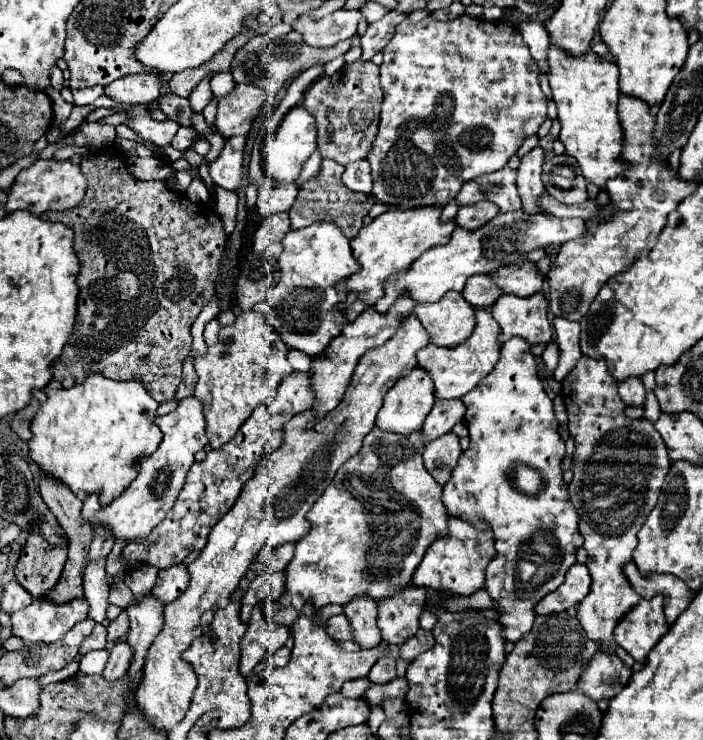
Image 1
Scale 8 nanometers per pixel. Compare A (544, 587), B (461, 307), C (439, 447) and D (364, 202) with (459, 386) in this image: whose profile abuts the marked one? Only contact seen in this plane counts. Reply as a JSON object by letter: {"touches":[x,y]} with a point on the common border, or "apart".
{"A":{"touches":[486,376]},"B":{"touches":[461,343]},"C":"apart","D":"apart"}

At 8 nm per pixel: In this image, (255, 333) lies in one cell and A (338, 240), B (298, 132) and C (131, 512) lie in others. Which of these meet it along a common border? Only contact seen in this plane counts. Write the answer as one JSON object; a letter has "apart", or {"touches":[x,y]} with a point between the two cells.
{"A":{"touches":[272,328]},"B":"apart","C":{"touches":[204,416]}}

